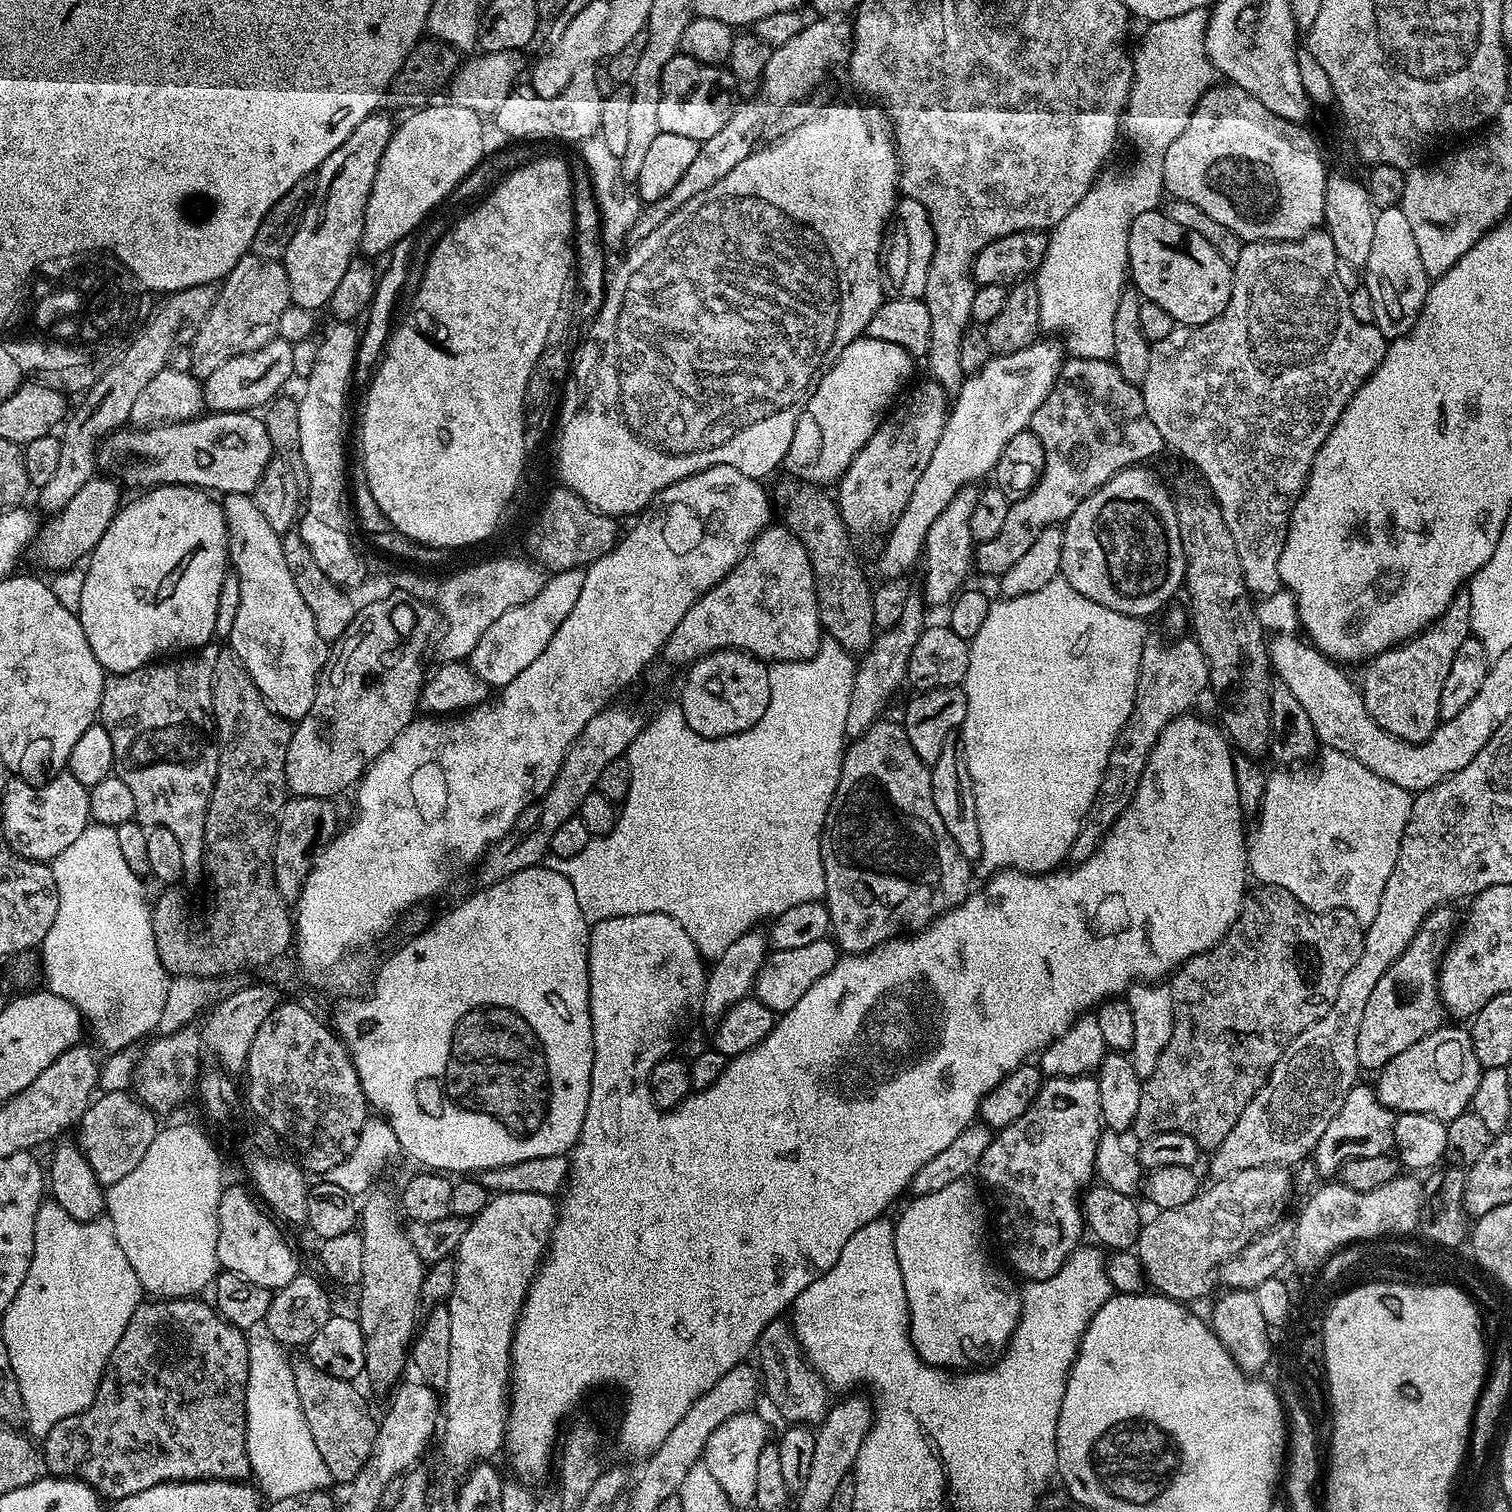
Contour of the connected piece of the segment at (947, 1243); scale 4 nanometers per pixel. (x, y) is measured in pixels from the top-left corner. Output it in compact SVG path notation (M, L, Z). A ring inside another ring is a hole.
M965 1178L958 1182L950 1182L942 1190L934 1190L934 1194L926 1194L909 1199L908 1209L900 1216L900 1221L895 1221L896 1229L896 1253L898 1254L898 1266L902 1266L902 1282L906 1286L906 1302L908 1303L908 1323L912 1329L912 1345L916 1347L916 1353L921 1356L927 1364L934 1368L946 1368L949 1370L979 1370L996 1363L1008 1344L1012 1341L1018 1322L1020 1321L1020 1298L1021 1289L1007 1276L1000 1272L1000 1268L988 1257L984 1249L984 1204L980 1201L981 1189L977 1181L972 1178Z

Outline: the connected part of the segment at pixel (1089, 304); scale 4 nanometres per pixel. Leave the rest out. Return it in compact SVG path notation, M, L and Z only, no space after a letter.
M1205 9L1186 10L1186 14L1178 14L1178 18L1166 18L1158 20L1147 25L1148 33L1144 36L1144 41L1140 44L1140 49L1134 52L1132 62L1132 89L1130 90L1130 98L1128 99L1128 107L1122 117L1123 129L1129 132L1134 139L1140 143L1140 157L1136 160L1136 165L1129 170L1125 176L1116 176L1113 180L1097 183L1088 191L1086 198L1082 198L1082 202L1078 202L1078 206L1074 206L1074 210L1070 210L1070 214L1066 214L1066 218L1062 218L1062 222L1058 222L1056 227L1051 229L1048 236L1048 249L1044 255L1044 260L1034 273L1034 279L1038 286L1038 310L1040 311L1040 327L1045 333L1056 334L1052 332L1064 332L1063 347L1066 349L1069 357L1077 356L1078 358L1094 358L1095 360L1111 360L1114 354L1114 310L1118 310L1118 302L1126 291L1126 277L1129 275L1128 270L1128 235L1130 234L1130 226L1134 222L1134 218L1138 218L1138 214L1146 214L1147 212L1157 211L1161 207L1162 201L1165 199L1164 190L1164 159L1166 158L1166 150L1170 150L1170 142L1174 142L1174 138L1178 138L1178 134L1182 134L1182 130L1186 130L1186 122L1190 122L1190 114L1194 114L1194 110L1198 106L1198 102L1202 98L1202 94L1206 94L1208 89L1217 83L1218 73L1212 67L1212 62L1207 54L1207 48L1204 45L1204 35L1207 32L1209 13Z

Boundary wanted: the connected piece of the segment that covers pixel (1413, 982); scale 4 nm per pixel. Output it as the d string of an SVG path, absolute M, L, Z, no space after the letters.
M1451 907L1435 908L1424 919L1422 926L1406 946L1399 958L1378 978L1378 986L1370 993L1370 1002L1362 1013L1362 1026L1358 1026L1358 1062L1361 1069L1379 1070L1390 1058L1402 1054L1406 1046L1414 1046L1418 1038L1426 1038L1434 1029L1441 1027L1446 1009L1440 1002L1438 962L1443 960L1454 936L1458 916Z

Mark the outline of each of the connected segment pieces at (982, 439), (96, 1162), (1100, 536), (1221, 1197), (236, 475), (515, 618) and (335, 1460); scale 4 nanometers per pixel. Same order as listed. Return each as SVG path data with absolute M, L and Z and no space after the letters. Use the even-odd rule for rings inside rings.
M1040 338L1014 354L993 355L986 366L971 373L955 393L942 438L938 438L938 446L934 446L934 458L930 458L926 470L922 470L922 478L918 478L910 502L906 502L902 514L887 533L888 542L880 554L880 572L884 578L900 578L915 564L917 567L934 518L950 506L958 490L980 482L976 480L987 472L989 475L1002 450L1006 450L1006 442L1031 425L1034 410L1038 410L1046 394L1050 394L1066 356L1065 349L1052 340L1055 339Z
M129 1091L104 1092L99 1098L93 1099L79 1122L78 1143L84 1152L86 1162L90 1162L90 1166L96 1171L96 1177L100 1184L109 1186L118 1182L123 1175L130 1173L130 1170L134 1170L142 1162L143 1155L146 1154L159 1132L160 1122L157 1120L159 1119L155 1112L151 1108L145 1107Z
M1148 466L1124 468L1110 482L1103 484L1090 498L1070 514L1063 525L1062 562L1060 576L1078 594L1098 602L1123 616L1149 618L1176 591L1181 591L1184 583L1184 551L1182 534L1178 534L1178 514L1173 493L1148 469Z
M1287 1167L1251 1168L1217 1179L1197 1192L1190 1202L1162 1208L1140 1229L1134 1251L1144 1267L1144 1278L1170 1300L1192 1302L1214 1285L1213 1273L1251 1240L1267 1233L1284 1216L1292 1200L1294 1176Z
M212 412L177 424L158 424L155 428L125 426L108 433L96 450L97 469L125 489L186 484L234 496L255 493L272 459L270 434L266 434L263 419L252 412Z
M578 568L549 575L533 600L506 610L506 614L478 638L478 646L474 646L470 667L476 677L496 690L518 678L518 674L546 650L550 638L554 638L554 630L566 622L566 614L574 610L574 602L578 602L578 594L582 594L583 581L584 572Z
M300 1358L300 1361L297 1359L293 1363L292 1373L300 1409L306 1418L306 1426L310 1426L314 1446L318 1446L322 1462L326 1462L326 1470L330 1470L333 1481L353 1480L372 1453L378 1427L377 1417L372 1417L367 1402L360 1397L353 1381L334 1378L318 1370L306 1358Z

